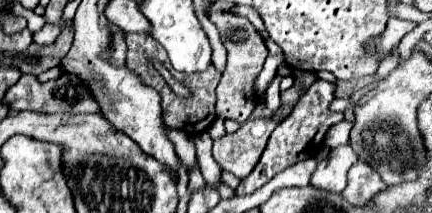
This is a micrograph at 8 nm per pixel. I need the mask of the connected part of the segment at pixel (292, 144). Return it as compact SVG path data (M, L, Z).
M317 80L311 84L311 88L301 96L301 100L295 104L295 108L291 110L291 114L273 130L269 144L261 156L261 160L257 162L257 166L253 168L253 172L241 180L241 184L235 188L237 196L245 196L245 194L253 194L257 188L261 188L263 184L267 184L275 174L283 172L287 166L297 164L299 160L313 156L317 148L323 146L325 134L329 124L341 122L343 114L341 112L331 112L329 104L335 98L335 84L325 82L325 80Z

